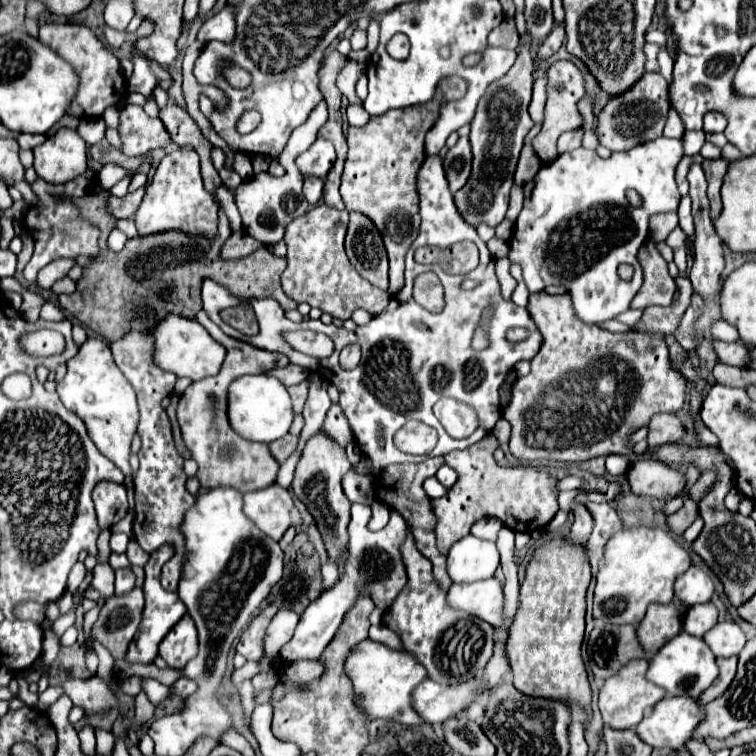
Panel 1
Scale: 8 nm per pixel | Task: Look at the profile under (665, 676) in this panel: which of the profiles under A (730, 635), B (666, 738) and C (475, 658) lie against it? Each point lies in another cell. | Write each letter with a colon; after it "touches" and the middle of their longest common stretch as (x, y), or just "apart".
A: touches (709, 647)
B: touches (682, 695)
C: apart

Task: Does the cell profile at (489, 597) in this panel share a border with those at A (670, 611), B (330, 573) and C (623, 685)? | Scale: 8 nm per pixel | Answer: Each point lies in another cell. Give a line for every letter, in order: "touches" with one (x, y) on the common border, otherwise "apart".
A: apart
B: apart
C: apart

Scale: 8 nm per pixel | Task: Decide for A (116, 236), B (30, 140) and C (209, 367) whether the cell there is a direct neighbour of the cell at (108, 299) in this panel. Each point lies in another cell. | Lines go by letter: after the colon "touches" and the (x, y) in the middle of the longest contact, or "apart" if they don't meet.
A: touches (112, 249)
B: apart
C: touches (175, 314)

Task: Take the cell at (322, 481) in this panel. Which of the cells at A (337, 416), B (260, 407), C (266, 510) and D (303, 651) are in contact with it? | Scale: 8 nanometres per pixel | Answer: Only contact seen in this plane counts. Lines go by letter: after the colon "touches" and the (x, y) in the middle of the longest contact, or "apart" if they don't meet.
A: touches (332, 438)
B: apart
C: touches (293, 494)
D: touches (347, 529)

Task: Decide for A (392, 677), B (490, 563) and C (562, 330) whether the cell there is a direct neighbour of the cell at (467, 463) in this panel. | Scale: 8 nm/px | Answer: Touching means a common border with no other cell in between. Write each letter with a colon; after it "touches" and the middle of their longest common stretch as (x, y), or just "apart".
A: apart
B: touches (456, 541)
C: touches (526, 463)

